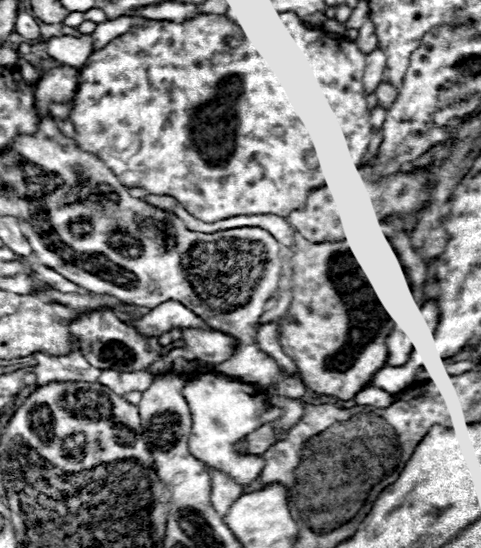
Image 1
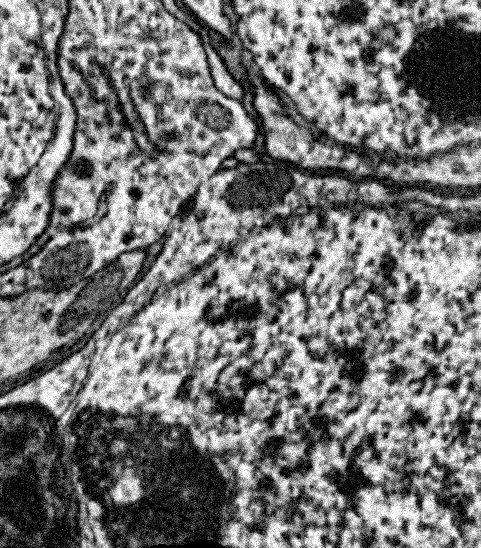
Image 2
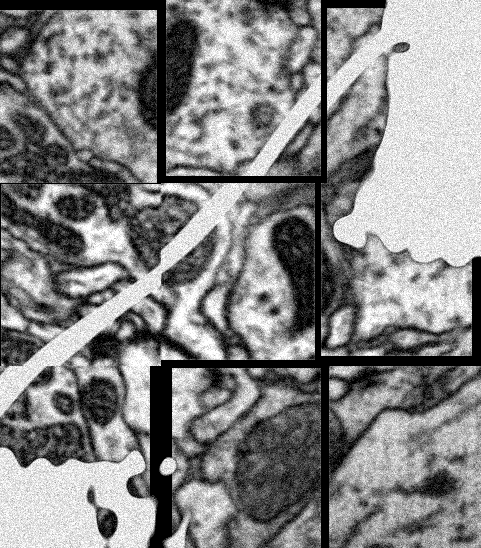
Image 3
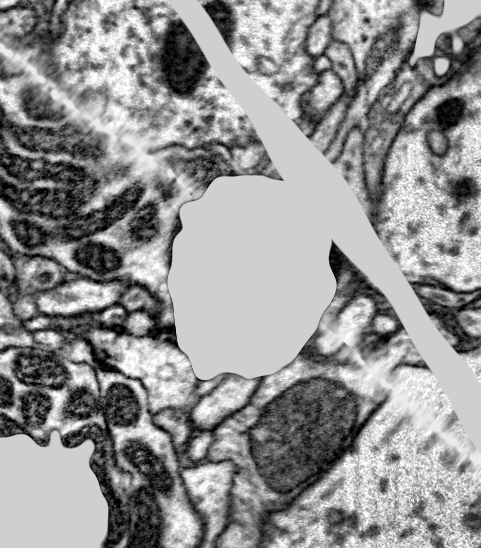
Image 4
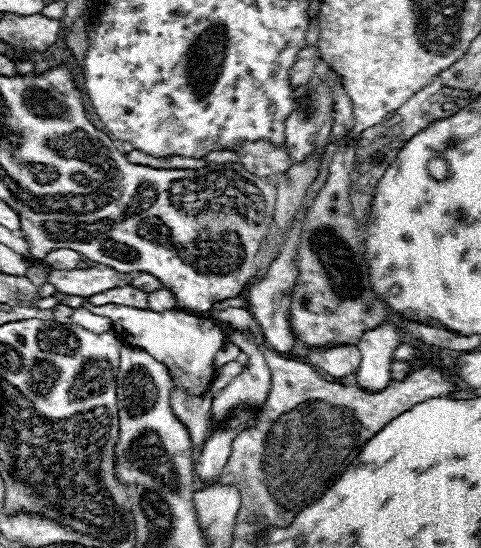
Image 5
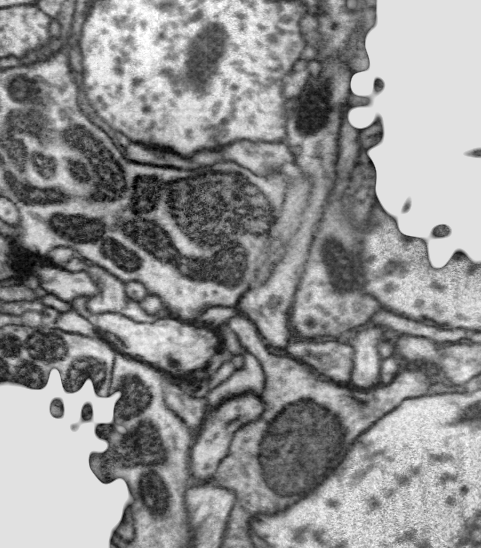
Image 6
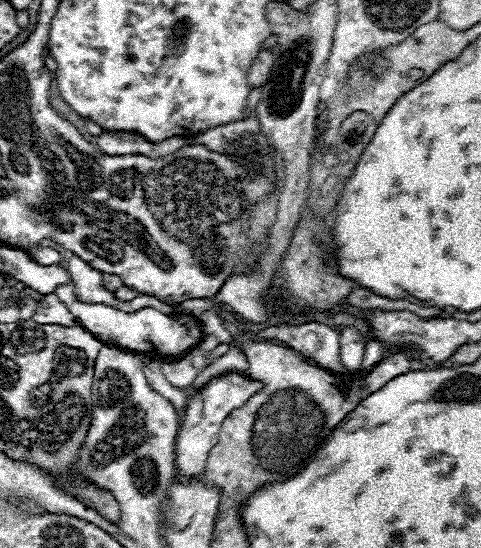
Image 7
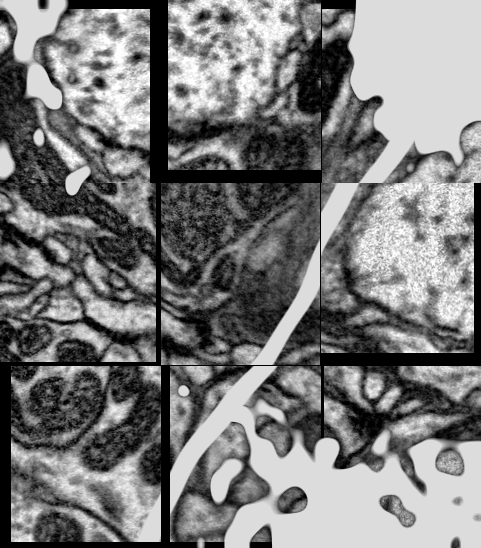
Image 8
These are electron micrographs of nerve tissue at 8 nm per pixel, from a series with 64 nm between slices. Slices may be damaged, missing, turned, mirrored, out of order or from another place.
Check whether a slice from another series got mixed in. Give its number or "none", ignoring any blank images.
2

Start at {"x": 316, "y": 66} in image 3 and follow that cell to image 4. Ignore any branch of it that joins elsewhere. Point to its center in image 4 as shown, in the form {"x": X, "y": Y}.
{"x": 342, "y": 64}

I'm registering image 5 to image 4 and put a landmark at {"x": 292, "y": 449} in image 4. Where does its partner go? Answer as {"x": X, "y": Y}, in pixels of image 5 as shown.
{"x": 296, "y": 466}

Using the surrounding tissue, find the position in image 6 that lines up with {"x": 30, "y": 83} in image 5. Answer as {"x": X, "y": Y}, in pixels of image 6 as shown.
{"x": 23, "y": 79}

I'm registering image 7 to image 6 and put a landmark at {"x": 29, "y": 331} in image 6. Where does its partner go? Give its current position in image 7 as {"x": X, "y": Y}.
{"x": 12, "y": 328}

